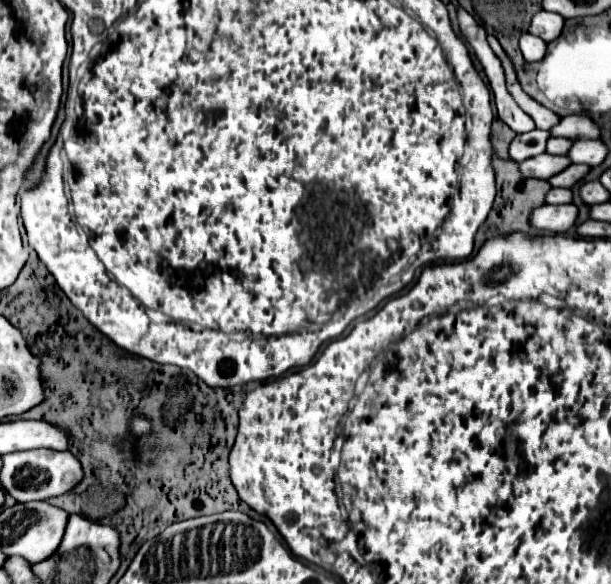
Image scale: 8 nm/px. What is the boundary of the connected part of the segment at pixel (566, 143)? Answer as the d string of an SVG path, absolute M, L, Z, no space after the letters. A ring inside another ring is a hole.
M548 138L546 152L548 154L566 154L566 150L572 146L572 140L568 138Z

